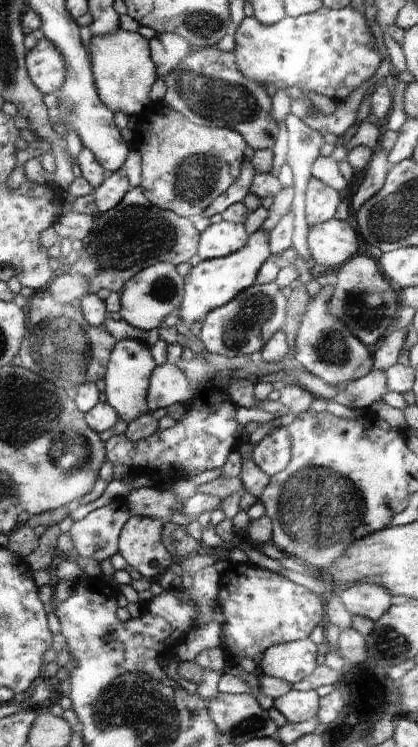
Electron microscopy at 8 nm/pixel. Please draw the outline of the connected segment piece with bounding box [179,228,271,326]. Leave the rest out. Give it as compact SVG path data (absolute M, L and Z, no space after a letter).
M259 228L251 234L246 246L239 251L219 259L200 261L197 266L186 268L187 292L179 312L182 322L185 322L187 326L190 326L191 322L192 324L201 323L209 312L216 310L219 306L224 306L248 286L252 286L259 268L271 254L268 246L269 238L270 231L266 232Z

